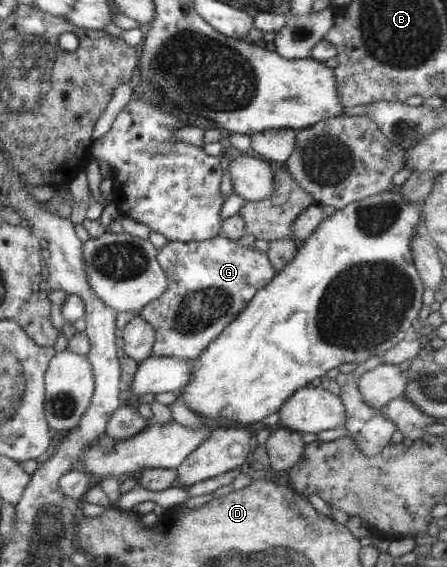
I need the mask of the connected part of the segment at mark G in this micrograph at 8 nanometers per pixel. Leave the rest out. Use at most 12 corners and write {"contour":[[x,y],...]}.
{"contour":[[219,235],[157,250],[151,356],[197,358],[275,275]]}

